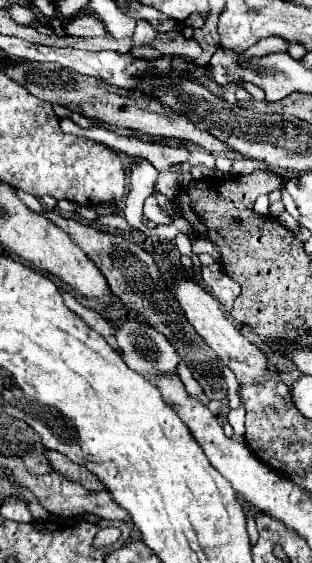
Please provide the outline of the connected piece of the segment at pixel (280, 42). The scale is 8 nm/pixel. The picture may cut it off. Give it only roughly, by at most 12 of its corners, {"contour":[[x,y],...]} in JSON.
{"contour":[[279,37],[261,39],[241,54],[239,63],[269,53],[287,52]]}

